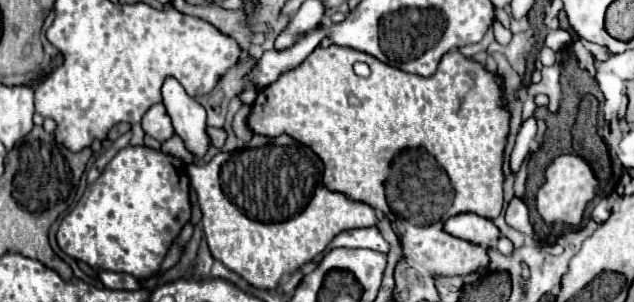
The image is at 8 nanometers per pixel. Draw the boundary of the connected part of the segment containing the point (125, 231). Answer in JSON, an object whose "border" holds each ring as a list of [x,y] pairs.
{"border":[[[147,146],[123,148],[101,172],[101,176],[87,186],[75,210],[71,210],[57,232],[57,242],[65,254],[75,260],[87,262],[95,270],[125,272],[139,280],[155,276],[181,228],[191,218],[189,204],[189,178],[185,164],[169,154],[151,150]]]}

